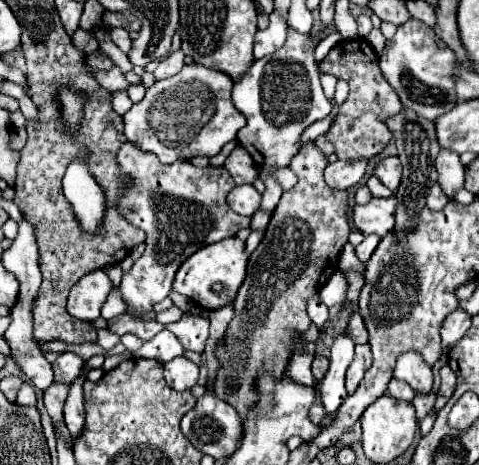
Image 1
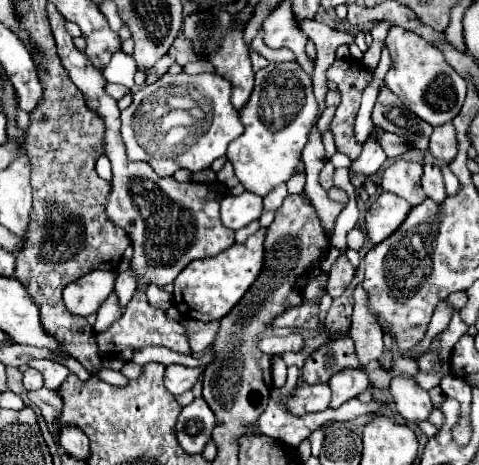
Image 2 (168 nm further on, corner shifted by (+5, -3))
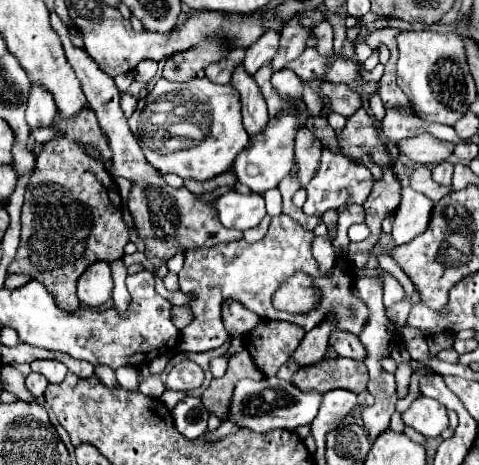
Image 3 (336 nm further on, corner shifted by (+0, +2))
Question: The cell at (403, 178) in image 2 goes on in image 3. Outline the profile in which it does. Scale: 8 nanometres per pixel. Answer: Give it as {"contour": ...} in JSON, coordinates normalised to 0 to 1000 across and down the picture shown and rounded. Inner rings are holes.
{"contour":[[[875,359],[871,368],[862,368],[862,376],[858,376],[858,402],[866,406],[866,411],[879,411],[879,415],[887,415],[900,432],[916,432],[916,428],[925,428],[929,419],[937,419],[937,411],[946,406],[946,402],[925,402],[925,398],[912,398],[904,385],[900,385],[900,368],[891,363],[891,359]]]}

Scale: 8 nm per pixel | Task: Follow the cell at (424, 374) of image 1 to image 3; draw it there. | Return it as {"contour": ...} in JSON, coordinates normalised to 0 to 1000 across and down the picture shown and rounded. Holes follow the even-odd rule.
{"contour":[[[871,854],[862,871],[841,888],[850,918],[862,918],[887,940],[916,940],[933,923],[933,880],[900,854]]]}

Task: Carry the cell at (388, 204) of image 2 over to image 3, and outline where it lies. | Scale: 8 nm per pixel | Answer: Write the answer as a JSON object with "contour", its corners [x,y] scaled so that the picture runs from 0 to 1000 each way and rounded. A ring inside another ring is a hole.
{"contour":[[[858,402],[841,406],[841,432],[820,462],[820,501],[816,510],[825,514],[829,527],[854,523],[866,514],[866,505],[879,505],[900,475],[900,454],[908,437],[891,428],[883,415],[862,411]]]}

